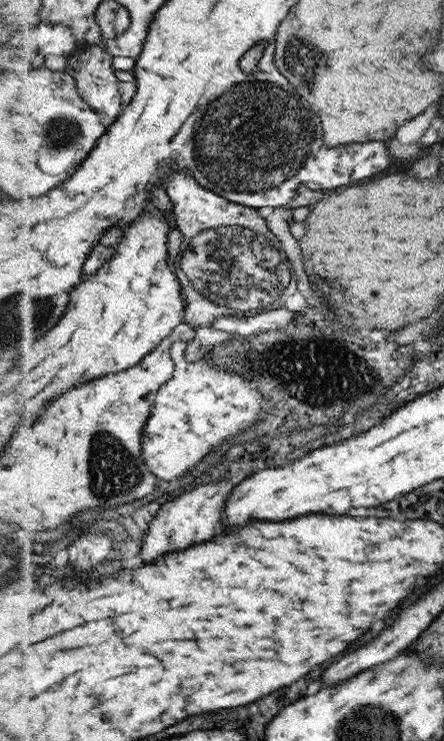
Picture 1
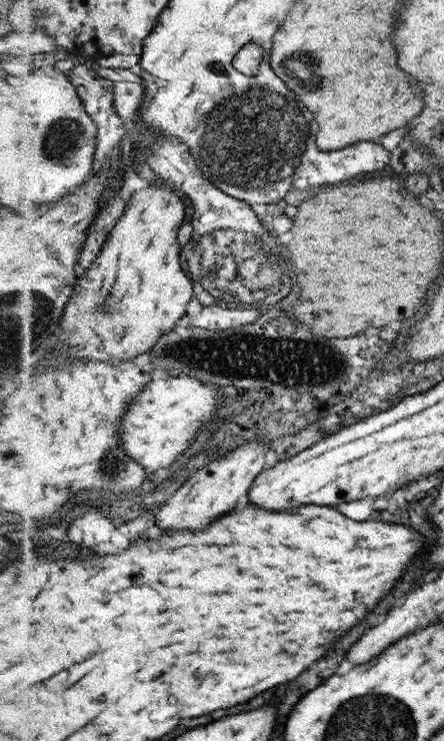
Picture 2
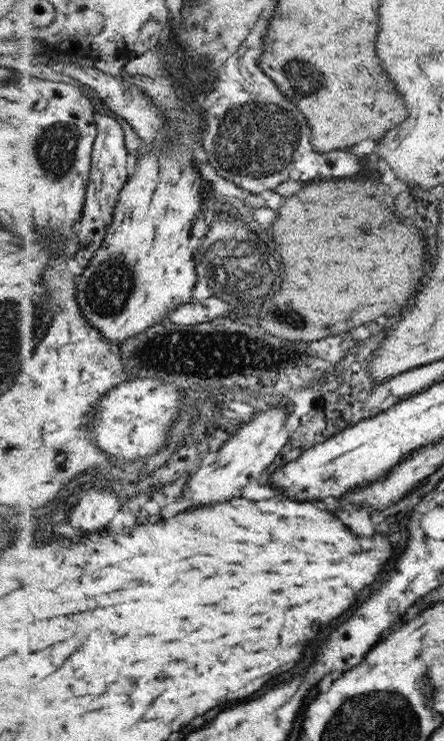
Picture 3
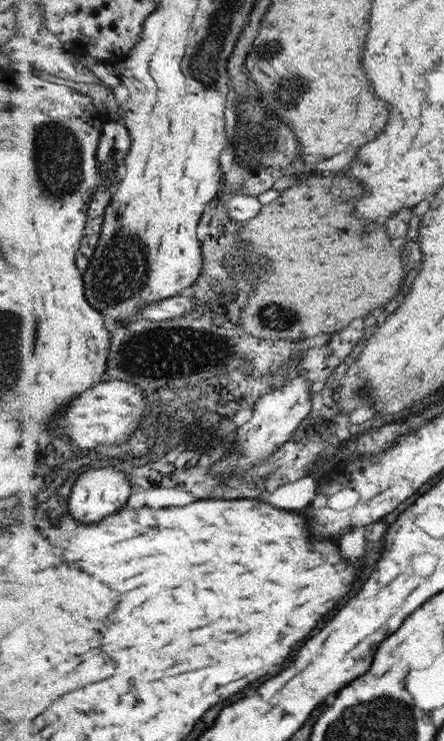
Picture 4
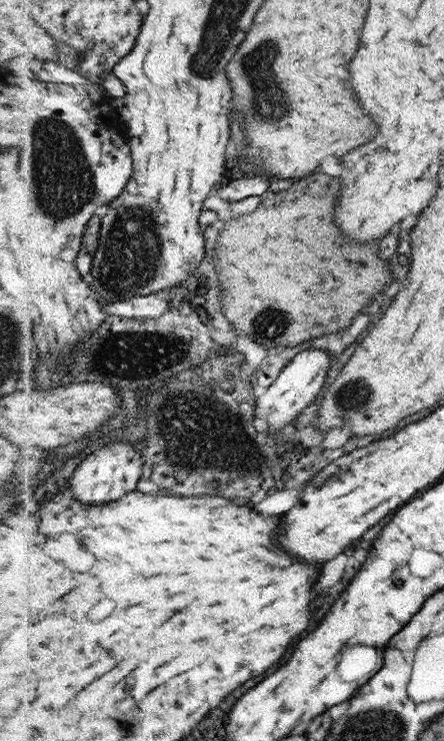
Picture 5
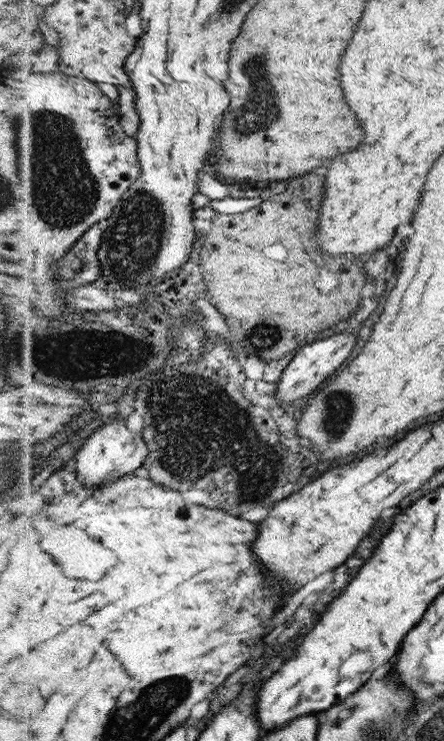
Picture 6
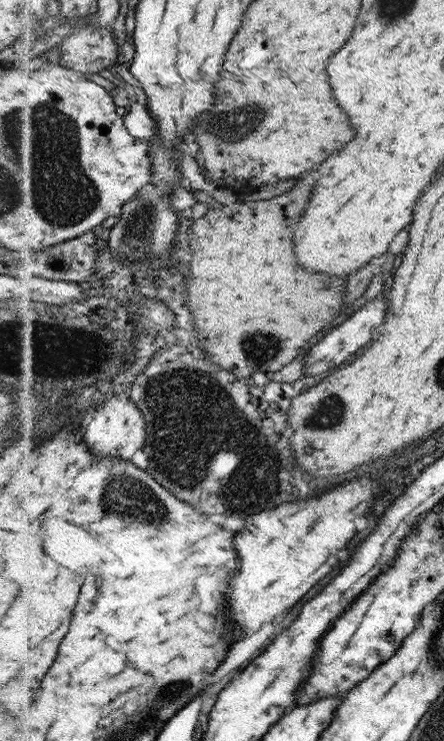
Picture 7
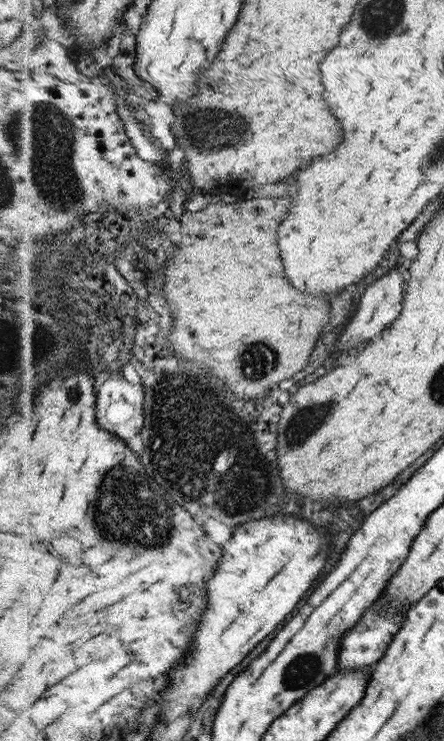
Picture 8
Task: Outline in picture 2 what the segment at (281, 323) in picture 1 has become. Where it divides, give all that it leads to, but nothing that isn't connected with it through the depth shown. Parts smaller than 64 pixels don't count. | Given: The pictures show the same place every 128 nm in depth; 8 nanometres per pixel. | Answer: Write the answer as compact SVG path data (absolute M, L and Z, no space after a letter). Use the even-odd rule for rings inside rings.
M206 306L194 319L194 326L207 328L214 332L214 340L224 339L224 330L238 328L244 324L258 322L262 318L260 310L228 310L222 306Z

